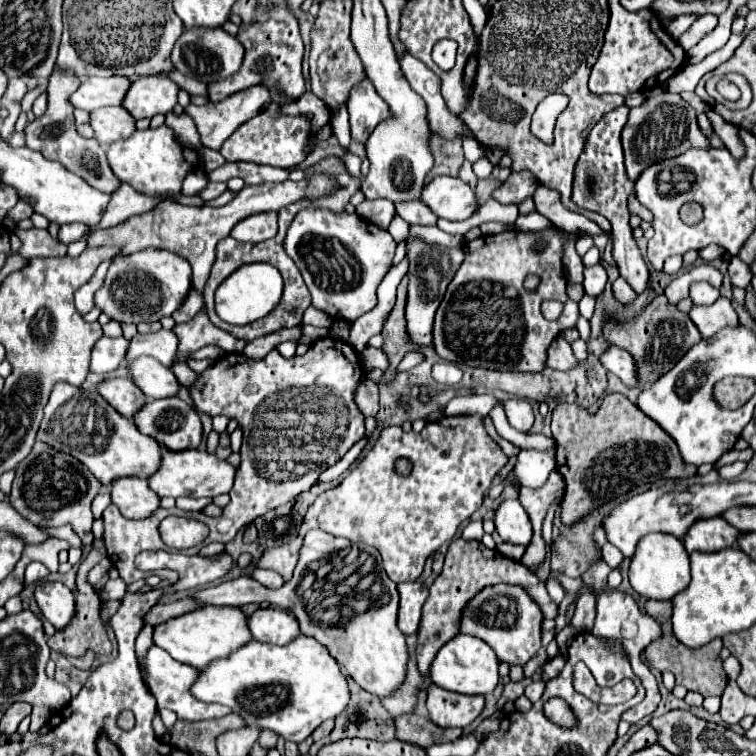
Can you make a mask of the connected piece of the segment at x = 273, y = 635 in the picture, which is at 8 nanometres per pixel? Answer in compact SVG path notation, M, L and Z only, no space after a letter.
M267 607L255 611L249 617L249 629L257 641L273 645L287 645L291 643L291 639L301 635L295 617L279 607Z

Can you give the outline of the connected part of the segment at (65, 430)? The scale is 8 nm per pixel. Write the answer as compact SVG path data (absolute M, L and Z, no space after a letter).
M59 383L45 405L37 439L79 459L105 487L119 477L149 479L161 467L161 445L135 429L135 423L115 411L95 389Z

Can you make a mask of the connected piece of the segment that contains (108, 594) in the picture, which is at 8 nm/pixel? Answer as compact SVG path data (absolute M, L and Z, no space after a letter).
M121 578L115 579L115 581L107 581L107 585L101 589L101 597L103 602L111 599L123 599L126 593L127 586Z

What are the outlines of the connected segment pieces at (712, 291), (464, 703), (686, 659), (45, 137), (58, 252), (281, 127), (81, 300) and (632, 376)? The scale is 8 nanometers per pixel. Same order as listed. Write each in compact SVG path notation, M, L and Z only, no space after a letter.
M693 283L689 297L695 305L711 305L720 297L720 291L709 283Z
M437 685L427 689L427 711L429 719L439 727L467 727L485 709L483 695L461 695Z
M648 600L645 603L645 611L653 617L655 621L659 621L659 625L663 627L663 635L659 639L655 639L647 649L647 661L651 667L659 669L659 671L671 671L677 677L677 685L683 685L689 691L699 691L703 697L709 695L721 695L725 685L727 685L727 675L723 671L723 661L721 661L721 649L723 649L723 641L715 639L709 645L703 647L703 651L693 651L689 647L685 647L681 641L675 639L673 631L671 631L671 613L673 613L673 605L671 601L655 601Z
M55 69L51 73L49 87L47 87L47 99L49 99L47 111L45 111L45 115L37 117L33 123L29 123L25 127L25 135L27 135L25 145L29 149L35 149L35 151L43 153L47 159L59 161L63 167L67 167L75 175L83 177L91 187L95 187L103 193L113 193L119 187L119 179L115 177L115 173L111 173L111 167L107 163L107 155L105 155L103 147L95 139L79 137L79 133L75 129L73 105L71 105L69 97L79 85L81 85L81 81L75 73L67 73L63 69Z
M35 229L29 231L17 231L21 239L21 249L17 251L21 257L61 257L67 253L67 247L53 239L47 229Z
M271 103L263 113L243 123L221 147L221 155L227 161L251 161L271 167L295 167L307 157L311 143L311 119L307 115L283 115L281 105Z
M103 261L99 265L99 269L95 271L95 275L83 287L77 289L77 293L75 293L75 307L77 307L77 311L81 315L89 313L95 307L95 293L103 287L103 277L107 275L109 265L111 265L111 261Z
M611 345L611 349L607 349L601 355L601 363L615 373L627 387L637 387L639 385L639 377L637 377L637 365L635 359L631 357L631 353Z

